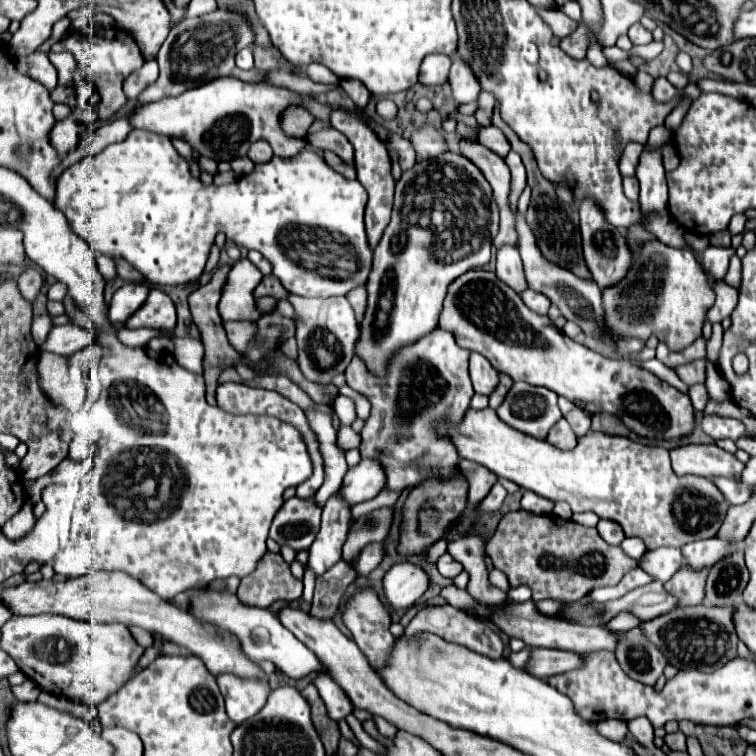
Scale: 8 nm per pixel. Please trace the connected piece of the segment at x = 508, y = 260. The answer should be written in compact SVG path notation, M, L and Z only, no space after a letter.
M502 245L496 255L496 275L502 279L508 287L512 287L516 293L524 291L526 279L524 279L524 269L522 269L522 259L518 253L516 245Z

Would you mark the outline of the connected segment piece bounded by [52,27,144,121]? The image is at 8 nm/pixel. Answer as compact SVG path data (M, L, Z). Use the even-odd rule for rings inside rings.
M116 27L112 29L82 29L72 31L62 41L58 41L52 51L70 51L78 61L78 71L82 77L90 79L96 85L96 91L100 95L100 103L96 105L96 113L102 121L108 121L118 109L122 109L128 101L128 97L122 91L122 81L142 67L144 57L138 49L138 45L132 41L132 37Z

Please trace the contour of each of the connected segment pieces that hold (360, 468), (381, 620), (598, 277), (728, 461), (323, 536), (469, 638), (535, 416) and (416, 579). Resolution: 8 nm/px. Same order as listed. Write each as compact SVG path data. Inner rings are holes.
M360 461L354 469L350 469L340 487L340 497L348 505L356 505L368 499L374 499L384 489L384 473L380 473L380 465L376 461Z
M360 589L352 599L348 599L346 603L346 611L344 611L344 623L346 627L352 631L352 637L358 645L358 649L366 655L366 659L370 661L370 665L374 669L384 667L384 663L388 661L392 649L394 649L394 637L390 637L390 609L378 599L378 595L370 589Z
M592 201L580 203L580 233L582 233L584 261L592 275L592 281L600 289L614 287L618 281L622 281L622 277L626 275L626 271L630 267L628 245L624 245L624 235L616 227L612 227L604 221L604 215L600 213L600 209L596 209L596 205L592 205Z
M684 445L672 449L670 457L676 475L692 473L706 479L736 479L744 471L744 463L740 463L732 453L720 449L718 445Z
M338 493L332 495L322 509L322 527L308 549L308 569L314 571L316 577L324 575L330 567L334 567L342 559L342 545L350 531L350 507L340 501Z
M430 605L430 607L424 607L416 613L416 617L408 623L408 627L404 629L404 635L402 635L402 641L410 641L412 637L416 635L422 635L422 633L432 633L432 635L438 635L442 637L444 641L452 641L452 643L458 643L458 645L464 645L472 651L478 651L490 659L500 659L502 657L502 639L498 635L496 629L492 629L488 623L480 621L480 619L474 619L470 615L466 615L464 611L452 607L452 605Z
M516 381L496 413L512 429L546 439L550 427L562 417L556 399L558 395L546 387L534 387L526 381Z
M410 561L394 565L382 579L384 597L390 609L408 609L412 607L422 593L428 589L428 575L420 565Z

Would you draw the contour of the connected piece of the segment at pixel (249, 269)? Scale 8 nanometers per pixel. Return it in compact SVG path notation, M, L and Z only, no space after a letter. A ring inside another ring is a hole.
M240 259L232 265L228 279L222 289L222 297L218 303L218 311L222 319L232 321L256 321L260 319L260 313L256 311L254 303L254 289L262 281L262 273L256 265L252 265L248 259Z

